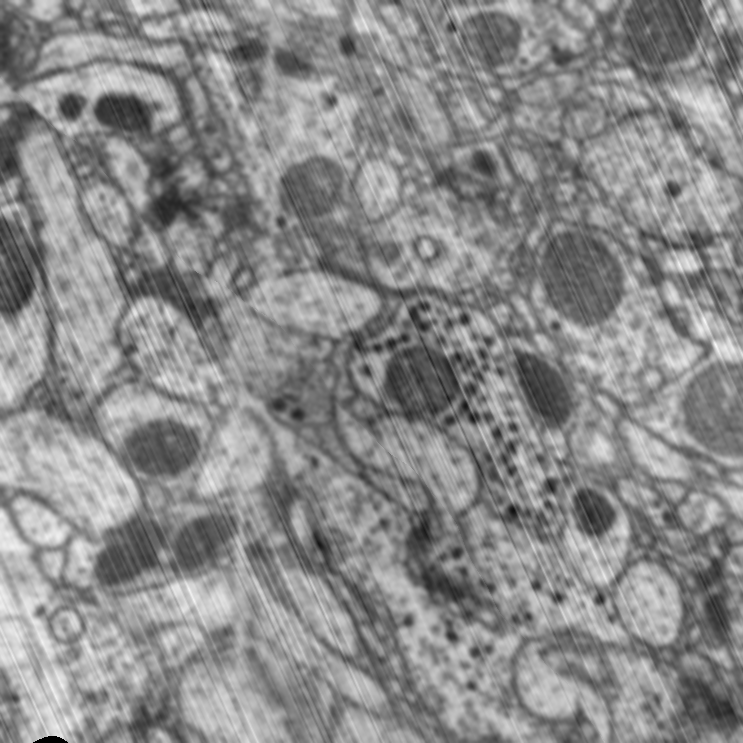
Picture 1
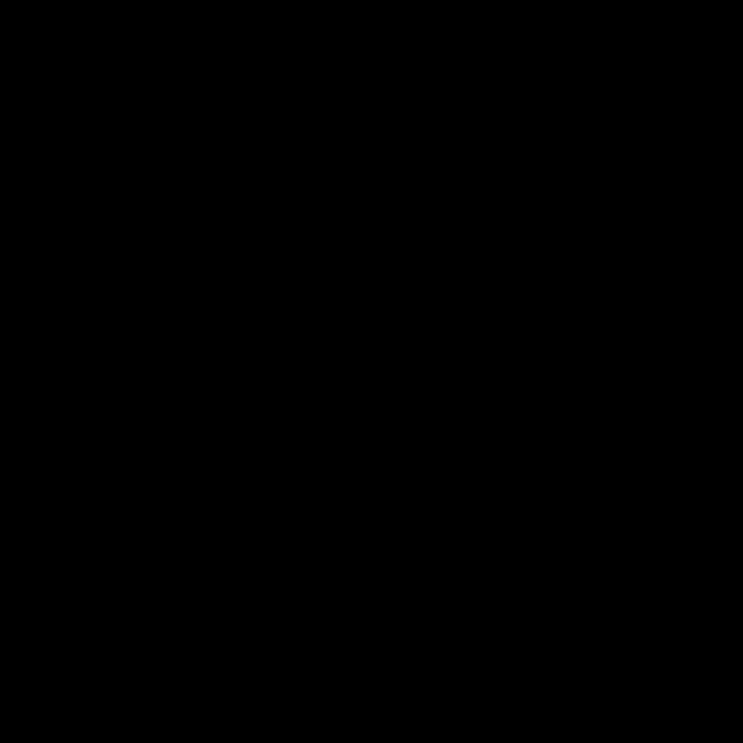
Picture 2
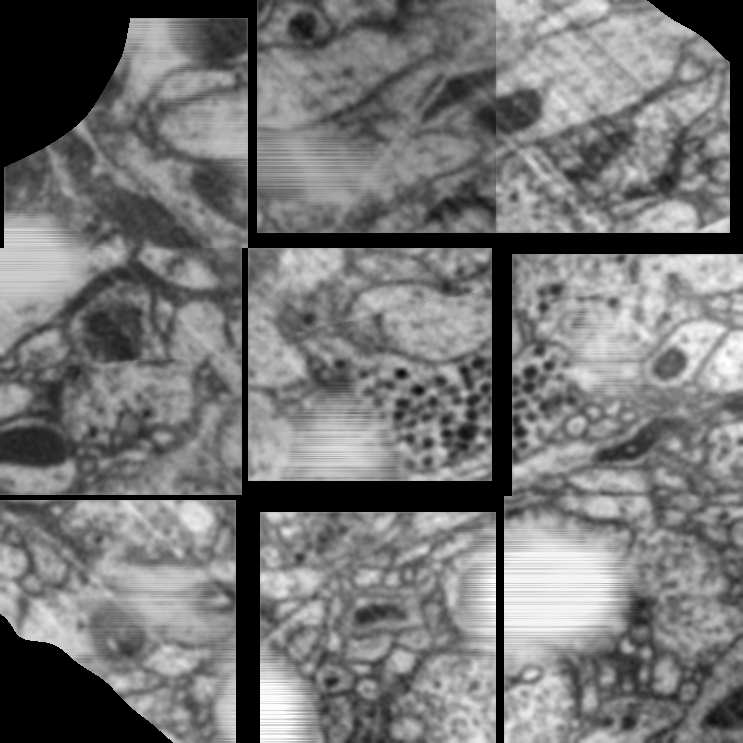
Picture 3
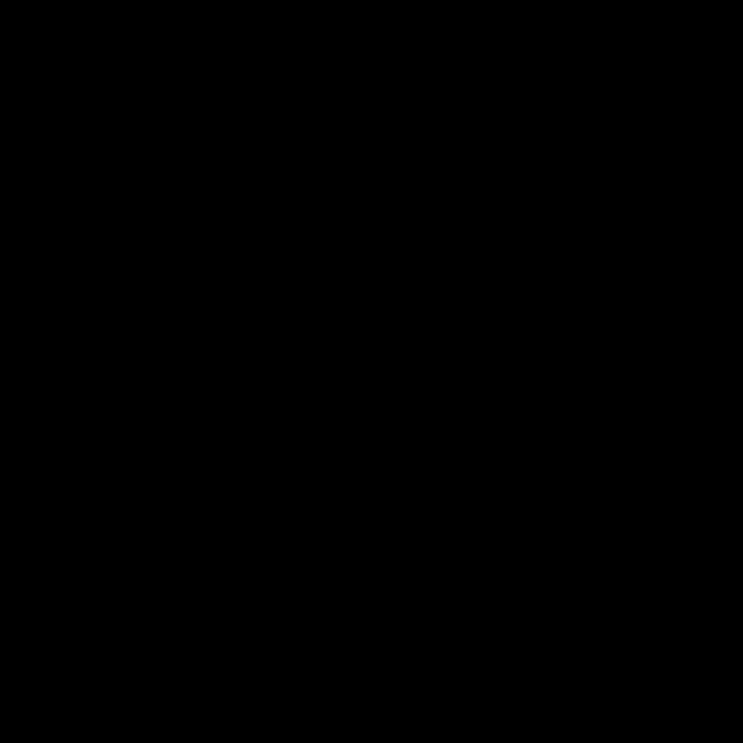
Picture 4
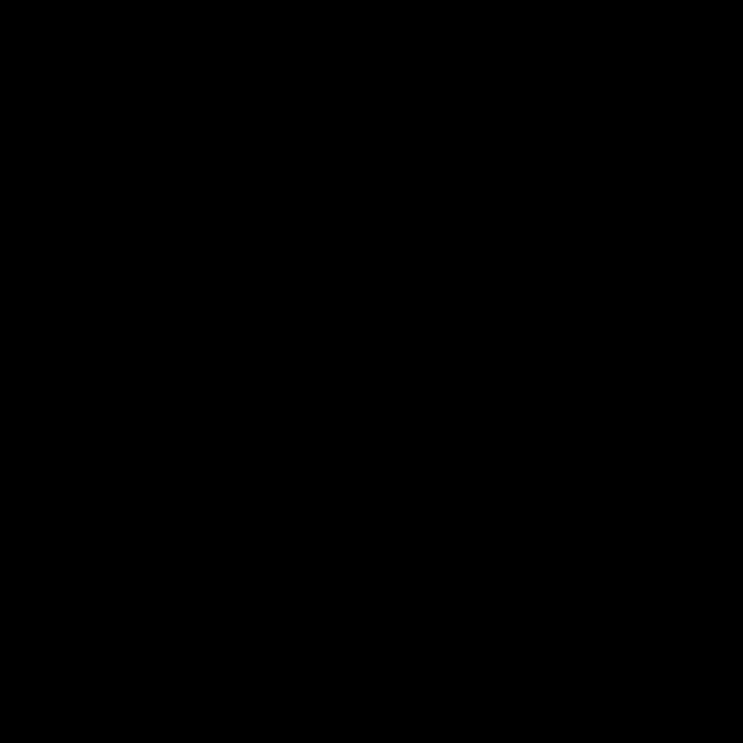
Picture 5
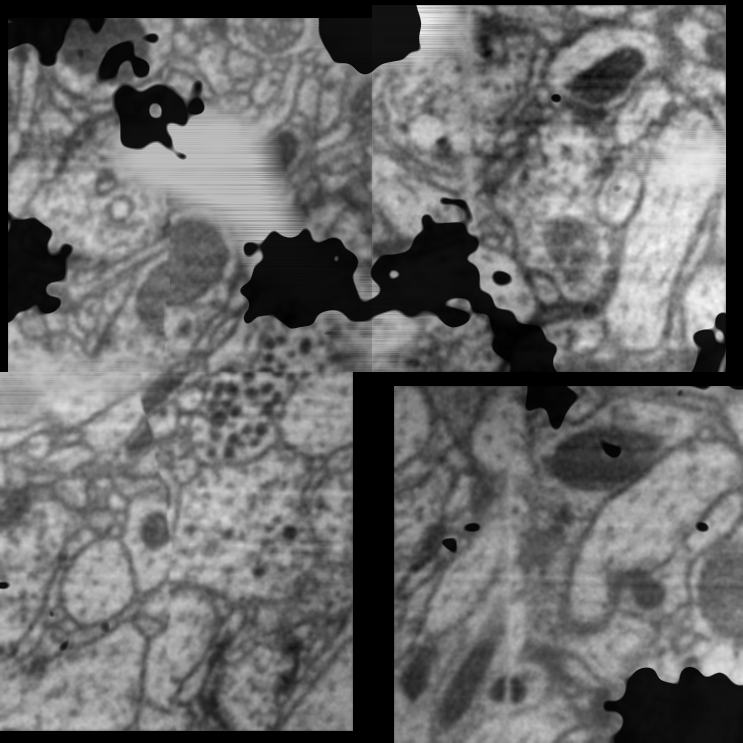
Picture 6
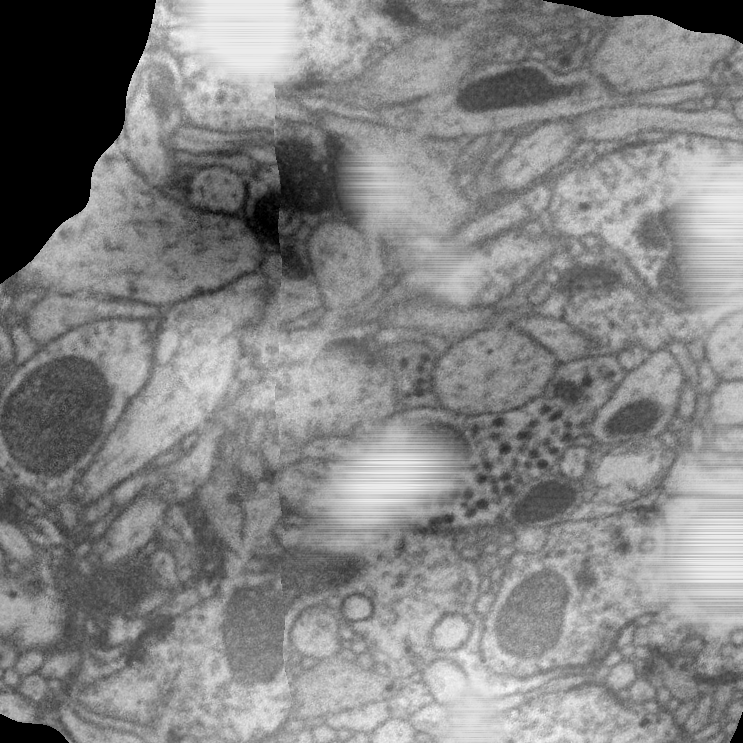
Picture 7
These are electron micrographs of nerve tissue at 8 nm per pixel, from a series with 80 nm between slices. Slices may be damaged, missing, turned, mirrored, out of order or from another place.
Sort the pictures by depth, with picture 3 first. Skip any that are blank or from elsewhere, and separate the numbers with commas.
3, 6, 1, 7

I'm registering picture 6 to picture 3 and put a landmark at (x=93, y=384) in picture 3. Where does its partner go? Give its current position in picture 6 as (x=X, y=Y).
(x=588, y=167)

